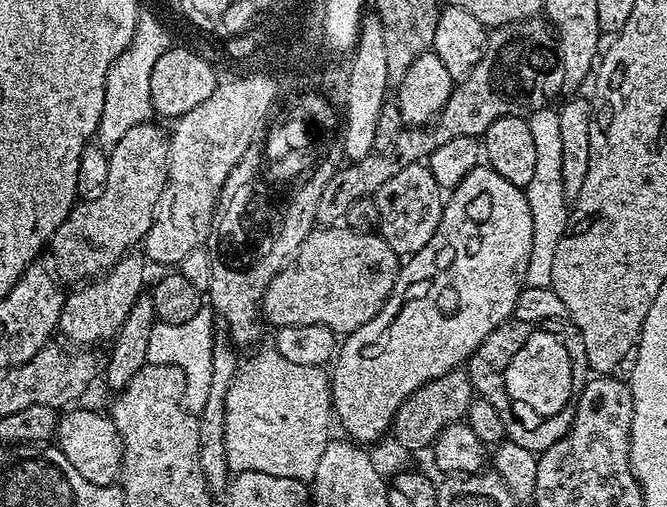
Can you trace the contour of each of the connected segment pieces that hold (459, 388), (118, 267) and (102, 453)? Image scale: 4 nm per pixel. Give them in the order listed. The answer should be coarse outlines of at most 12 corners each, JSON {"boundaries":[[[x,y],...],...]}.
{"boundaries":[[[465,369],[424,383],[395,412],[411,452],[461,421],[475,392]],[[128,254],[64,297],[59,335],[111,341],[145,291]],[[69,407],[56,440],[85,485],[115,485],[124,447],[112,417]]]}

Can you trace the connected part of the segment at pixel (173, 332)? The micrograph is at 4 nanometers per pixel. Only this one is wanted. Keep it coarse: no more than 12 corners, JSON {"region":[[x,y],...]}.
{"region":[[216,316],[154,323],[149,363],[178,365],[184,404],[203,410]]}

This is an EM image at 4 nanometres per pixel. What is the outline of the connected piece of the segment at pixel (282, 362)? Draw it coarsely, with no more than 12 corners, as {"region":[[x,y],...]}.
{"region":[[275,350],[226,392],[236,474],[311,482],[330,439],[330,376]]}

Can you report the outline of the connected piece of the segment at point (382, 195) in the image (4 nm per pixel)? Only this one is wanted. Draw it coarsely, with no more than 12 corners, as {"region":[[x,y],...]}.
{"region":[[427,163],[378,187],[378,234],[397,257],[434,238],[445,197]]}

